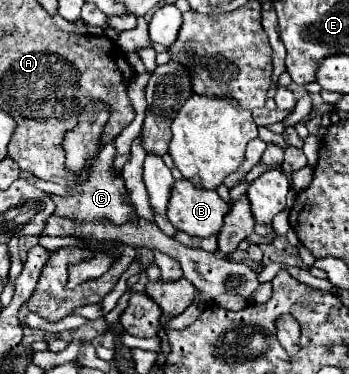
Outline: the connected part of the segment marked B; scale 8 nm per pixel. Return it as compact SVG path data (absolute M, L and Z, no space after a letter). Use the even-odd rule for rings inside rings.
M183 179L175 183L167 217L177 231L193 237L211 237L221 231L227 211L229 203L225 203L217 191L195 187Z

